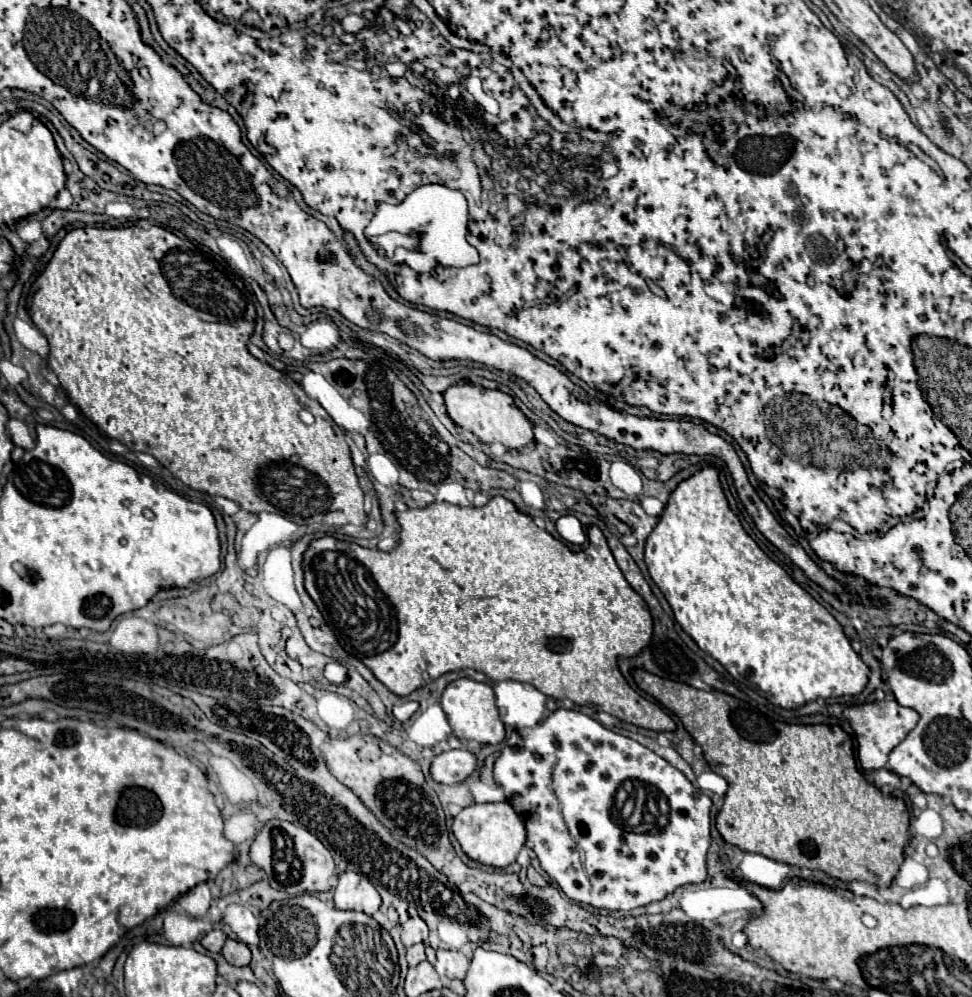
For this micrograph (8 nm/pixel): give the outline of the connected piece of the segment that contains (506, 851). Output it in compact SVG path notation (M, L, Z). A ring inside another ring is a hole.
M509 802L471 804L463 808L453 820L453 832L469 858L495 868L507 868L525 844L525 824Z

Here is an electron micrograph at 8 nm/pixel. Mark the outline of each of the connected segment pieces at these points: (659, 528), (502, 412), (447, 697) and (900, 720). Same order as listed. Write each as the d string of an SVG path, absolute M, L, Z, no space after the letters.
M707 466L699 472L695 472L691 478L683 480L677 484L677 488L671 492L669 500L667 500L667 506L663 510L663 514L659 516L659 522L657 526L653 528L651 536L647 536L647 544L645 544L645 564L647 564L647 570L653 578L653 582L661 588L661 592L665 594L671 610L673 610L673 616L675 620L679 622L679 626L697 642L697 646L701 650L705 650L707 654L711 654L721 666L725 666L725 670L733 676L733 678L745 678L747 682L753 682L763 694L765 698L775 704L775 706L781 706L781 708L797 708L797 706L803 706L815 698L837 698L837 696L847 696L847 694L859 694L865 684L867 684L867 678L869 678L869 668L867 664L861 660L861 656L851 648L851 642L849 638L843 634L843 628L841 624L813 598L809 596L799 584L793 582L793 578L777 564L773 562L755 542L753 538L743 530L739 518L731 512L729 504L727 504L727 498L723 494L723 488L719 484L719 474L713 466Z
M453 384L445 390L445 406L449 418L463 430L473 432L481 442L499 442L505 448L523 448L533 442L533 424L513 404L513 398L501 390L479 388L473 384Z
M459 678L451 682L441 698L441 706L447 714L447 720L453 728L453 734L463 740L475 740L479 744L499 744L505 738L503 722L499 720L499 712L495 706L493 688L485 682L475 682L471 678Z
M877 700L869 704L859 704L859 706L847 706L843 710L843 716L849 720L855 738L857 738L857 758L863 770L879 770L887 764L889 752L905 740L905 736L915 728L919 714L913 708L905 708L897 704L895 700Z

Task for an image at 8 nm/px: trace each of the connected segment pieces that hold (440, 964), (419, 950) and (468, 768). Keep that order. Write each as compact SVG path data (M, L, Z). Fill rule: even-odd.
M437 950L437 962L435 962L435 970L439 976L443 978L459 978L463 980L469 968L469 960L465 958L465 954L457 952L457 950Z
M421 942L411 946L411 948L407 948L407 964L409 966L417 966L423 960L425 960L425 946Z
M465 748L441 752L431 764L431 776L441 784L461 784L477 770L477 756Z

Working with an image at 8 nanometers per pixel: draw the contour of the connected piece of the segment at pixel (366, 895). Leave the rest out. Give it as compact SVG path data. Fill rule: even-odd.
M343 872L335 888L335 908L355 910L373 916L381 906L381 896L375 886L357 872Z

